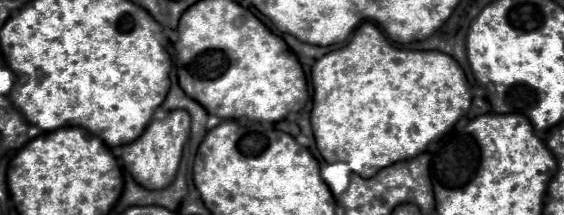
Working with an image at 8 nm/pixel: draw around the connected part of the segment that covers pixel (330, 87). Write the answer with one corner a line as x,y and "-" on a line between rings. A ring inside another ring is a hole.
366,21
362,23
354,37
350,39
348,45
336,49
336,51
330,51
326,53
324,57
320,57
314,67
312,67
312,85
314,85
314,101
312,101
312,113
310,113
310,123
312,123
312,131
314,131
314,139
316,139
316,147
320,151
320,155
324,157
326,163
336,163
336,161
344,161
348,163
348,167
352,169
352,173
368,179
372,175
376,175
380,169
392,165
392,163
398,163
398,161
404,161
404,159
412,159
420,153
426,151
428,143
436,141
440,135
444,135
444,131
450,131
454,127
454,123
470,109
470,103
472,103
472,92
466,80
464,71
460,69
460,65
446,53
440,53
440,51
418,51
408,50
404,48
398,48
386,41
386,37
382,35
382,31

